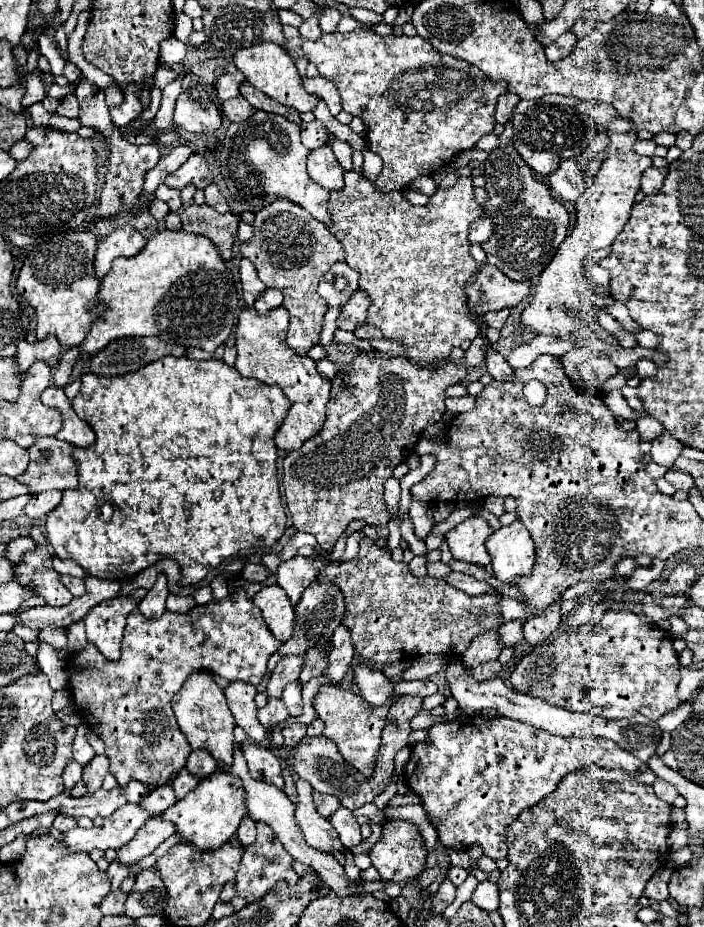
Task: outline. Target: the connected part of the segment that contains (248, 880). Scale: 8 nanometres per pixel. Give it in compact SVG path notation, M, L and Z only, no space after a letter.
M256 822L256 842L250 846L244 846L240 870L234 880L236 894L242 896L246 902L256 902L266 892L270 892L278 882L286 882L288 886L296 886L300 882L300 876L292 868L290 854L282 848L282 844L278 844L278 838L274 836L274 832L270 832L270 826Z

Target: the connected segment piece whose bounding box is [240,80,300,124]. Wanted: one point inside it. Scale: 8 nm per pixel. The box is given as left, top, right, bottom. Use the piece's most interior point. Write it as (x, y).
(259, 100)

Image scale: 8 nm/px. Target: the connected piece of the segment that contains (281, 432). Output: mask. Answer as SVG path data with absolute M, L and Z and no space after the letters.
M246 306L240 312L238 326L236 326L236 370L246 378L256 378L266 384L278 384L286 398L290 400L290 410L276 430L276 446L284 452L292 452L298 448L306 438L314 436L318 428L322 428L324 420L324 408L326 400L330 398L330 382L324 380L312 358L298 356L288 344L286 344L286 328L288 328L288 310L284 306L278 306L274 310L268 310L266 314L260 314L254 306Z

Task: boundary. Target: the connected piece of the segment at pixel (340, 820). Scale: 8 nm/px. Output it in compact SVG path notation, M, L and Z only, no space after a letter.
M338 808L336 814L330 818L332 826L336 828L338 836L340 836L340 842L344 844L344 848L352 848L356 844L362 842L362 836L360 836L360 824L356 822L354 814L348 810L348 808Z

